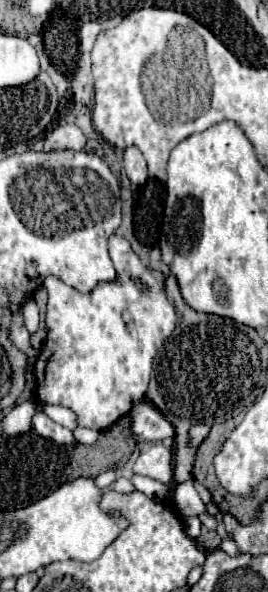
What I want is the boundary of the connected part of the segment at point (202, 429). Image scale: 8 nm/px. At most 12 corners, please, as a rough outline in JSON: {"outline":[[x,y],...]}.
{"outline":[[197,424],[191,428],[191,442],[195,446],[207,438],[211,426]]}

